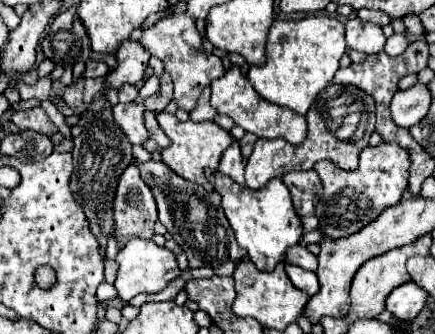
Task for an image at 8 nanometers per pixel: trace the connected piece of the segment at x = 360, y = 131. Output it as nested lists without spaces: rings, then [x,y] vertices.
[[[329,85],[317,95],[317,99],[313,101],[313,105],[305,117],[307,117],[309,133],[307,133],[305,141],[297,147],[293,147],[291,143],[287,143],[283,139],[257,139],[255,149],[245,165],[245,185],[247,187],[261,189],[273,177],[283,177],[289,171],[313,169],[313,165],[323,159],[335,163],[337,167],[341,167],[345,171],[357,169],[359,153],[367,145],[371,133],[375,131],[373,97],[369,97],[367,93],[361,93],[361,89],[357,89],[357,87]]]

